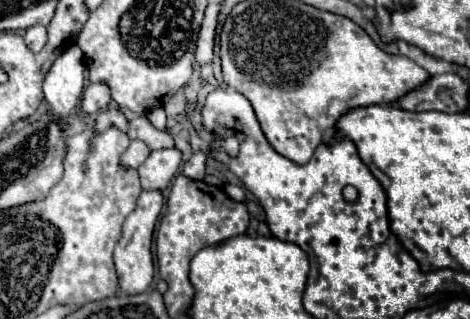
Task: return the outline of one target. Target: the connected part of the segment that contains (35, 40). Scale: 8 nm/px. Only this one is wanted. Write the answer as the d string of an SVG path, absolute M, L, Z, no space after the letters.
M32 26L24 34L24 42L32 52L40 52L46 44L46 38L48 38L48 34L46 34L44 26Z

